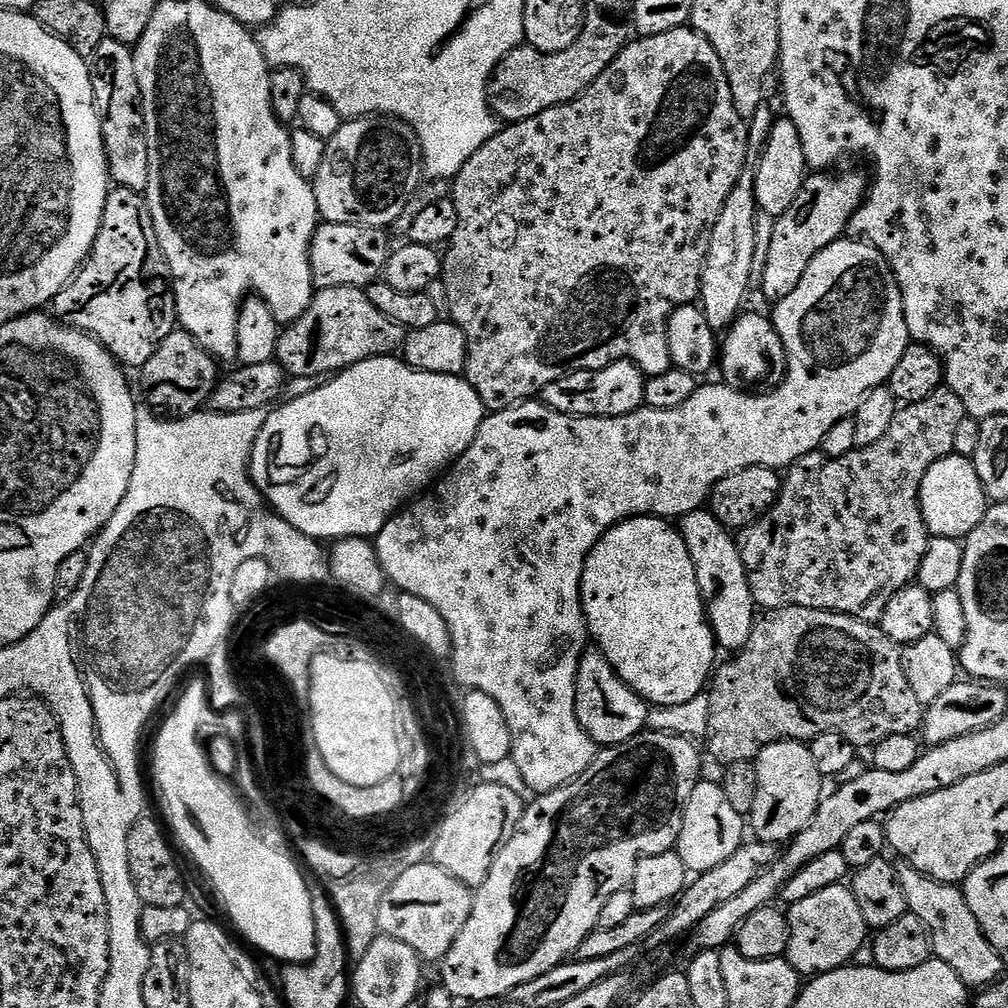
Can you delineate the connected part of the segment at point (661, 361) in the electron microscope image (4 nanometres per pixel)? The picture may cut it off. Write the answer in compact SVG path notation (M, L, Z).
M691 26L666 30L666 34L654 34L653 36L641 36L633 39L624 45L624 49L618 54L618 58L614 58L614 62L610 62L610 66L606 66L606 70L602 70L602 74L598 74L595 82L578 98L574 98L562 106L542 110L542 114L534 114L534 118L526 118L517 124L508 124L501 127L494 134L494 138L490 138L490 142L486 142L486 146L482 146L482 150L478 150L478 154L474 154L470 158L470 162L466 162L466 166L462 166L460 173L451 181L450 198L458 210L458 230L454 230L451 240L446 245L448 253L445 251L442 256L442 285L444 284L444 296L448 299L446 312L447 315L448 312L452 315L449 316L451 323L457 324L466 338L468 353L466 354L466 366L462 376L478 394L485 410L494 413L513 408L516 404L523 404L539 397L541 390L550 386L550 382L558 382L558 378L562 378L566 374L581 372L586 369L605 369L606 366L610 366L616 361L630 361L640 368L645 377L666 374L666 371L672 368L670 342L668 341L670 314L674 314L674 310L678 306L693 303L694 298L699 297L700 279L706 262L706 250L710 250L710 234L714 230L714 222L718 222L718 214L722 214L722 206L726 202L730 190L734 190L734 186L749 160L748 125L740 117L738 110L734 110L734 98L730 94L730 82L726 78L726 70L722 66L712 43Z

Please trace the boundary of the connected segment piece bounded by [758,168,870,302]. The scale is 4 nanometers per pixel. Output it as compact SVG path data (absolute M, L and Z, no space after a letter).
M856 168L836 171L840 170L820 170L809 175L798 198L794 198L794 206L790 206L786 214L775 217L764 277L758 281L758 288L764 291L769 302L782 299L794 290L794 286L798 286L798 282L802 282L806 266L810 266L810 262L814 262L816 255L826 250L826 246L847 233L852 215L860 209L864 197L868 195L869 177L864 177Z

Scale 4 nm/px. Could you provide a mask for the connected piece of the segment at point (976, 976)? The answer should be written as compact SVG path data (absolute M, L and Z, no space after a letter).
M905 863L897 867L896 873L902 894L906 894L908 911L918 914L918 918L926 922L926 930L930 930L935 959L946 962L946 966L950 966L950 970L954 970L954 974L958 974L958 978L962 978L970 990L983 990L1005 975L1006 966L998 950L990 946L978 926L978 918L974 918L974 910L970 910L963 891L957 885L932 880L914 870L914 866Z

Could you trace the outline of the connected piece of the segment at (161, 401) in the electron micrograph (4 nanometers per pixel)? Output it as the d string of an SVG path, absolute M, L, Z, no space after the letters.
M173 330L154 350L154 358L139 369L140 384L144 387L143 403L157 416L183 418L201 411L211 401L218 383L218 361L196 341L189 332Z

